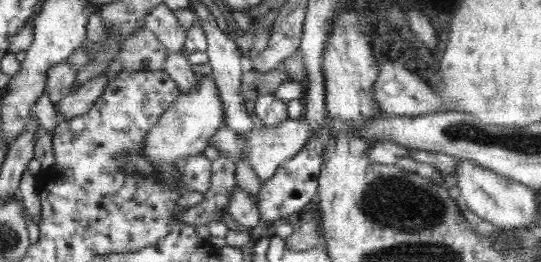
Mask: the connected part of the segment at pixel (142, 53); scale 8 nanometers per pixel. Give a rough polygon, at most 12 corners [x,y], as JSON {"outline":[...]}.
{"outline":[[137,27],[117,55],[126,71],[166,71],[168,50]]}

